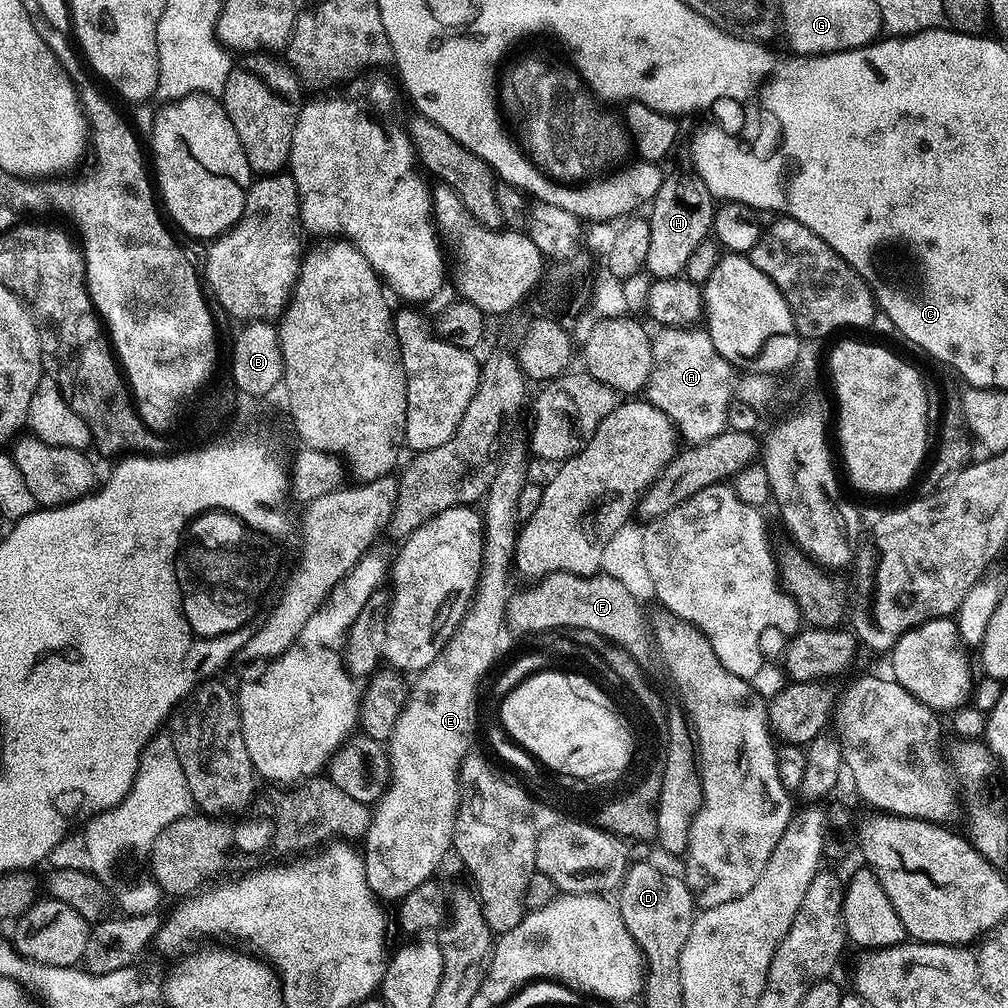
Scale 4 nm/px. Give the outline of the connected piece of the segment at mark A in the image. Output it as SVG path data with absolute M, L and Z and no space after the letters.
M700 326L681 328L661 327L660 333L652 336L652 366L646 389L646 398L658 410L672 419L681 437L688 439L689 445L700 444L714 438L726 428L726 406L734 399L734 369L731 364L714 350L714 342L707 331Z

